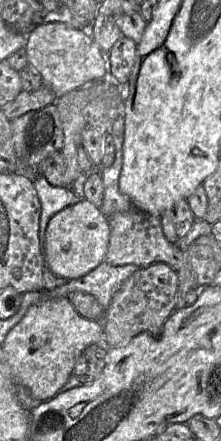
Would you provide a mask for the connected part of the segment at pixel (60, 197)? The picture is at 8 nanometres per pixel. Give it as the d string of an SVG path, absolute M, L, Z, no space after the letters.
M81 174L70 186L56 187L48 183L43 175L36 176L33 186L41 204L39 219L39 241L44 253L45 232L51 217L62 209L78 203L84 198L86 174Z

